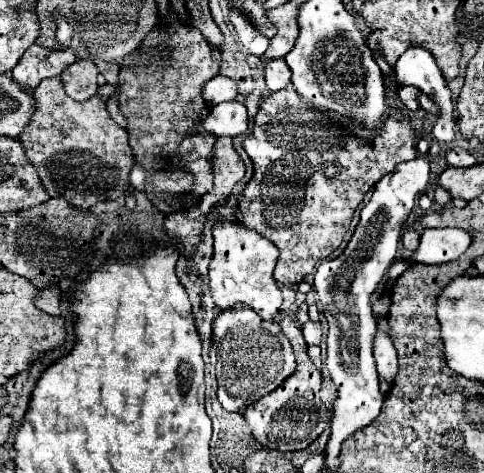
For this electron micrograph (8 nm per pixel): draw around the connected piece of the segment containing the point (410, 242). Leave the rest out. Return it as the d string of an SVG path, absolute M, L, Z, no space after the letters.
M407 229L403 233L403 239L401 241L403 241L403 245L405 245L407 251L417 251L419 249L419 235L417 235L415 229Z

